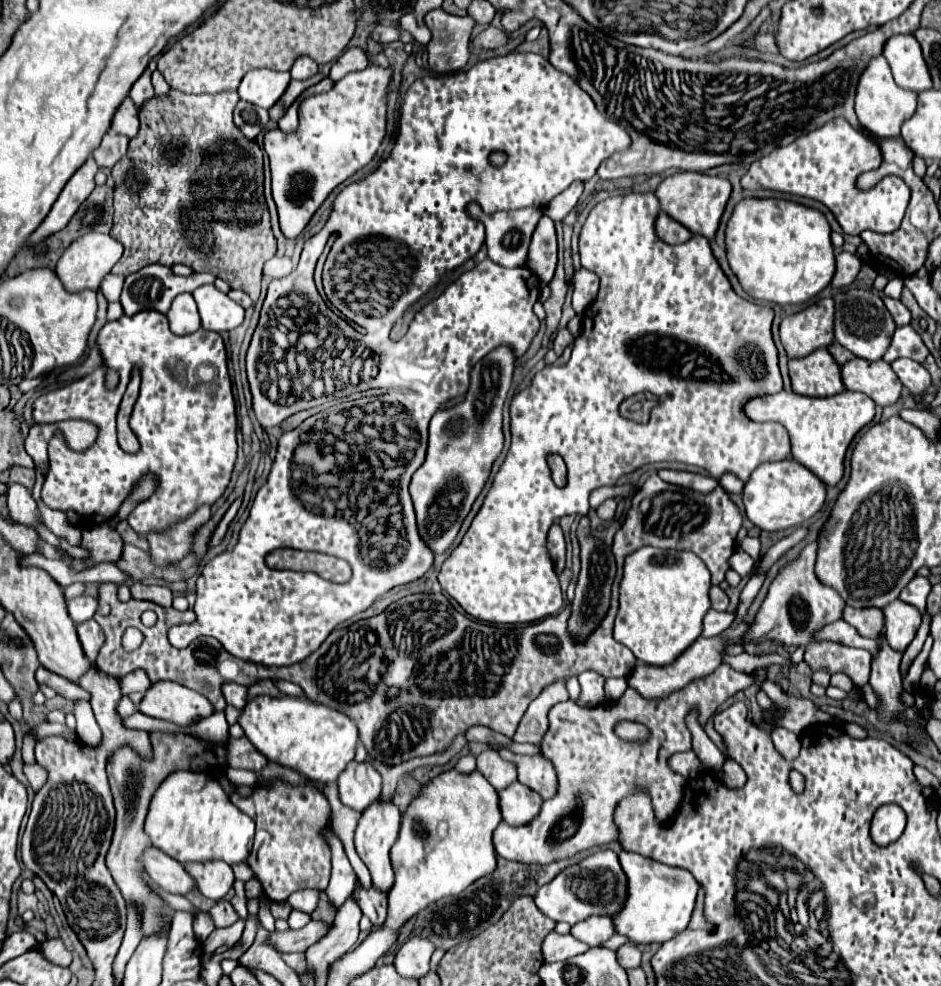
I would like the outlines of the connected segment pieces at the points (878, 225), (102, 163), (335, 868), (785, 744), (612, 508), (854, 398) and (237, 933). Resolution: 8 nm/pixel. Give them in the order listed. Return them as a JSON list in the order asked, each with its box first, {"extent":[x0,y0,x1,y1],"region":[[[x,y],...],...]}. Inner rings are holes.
[{"extent":[742,118,910,236],"region":[[[834,118],[824,126],[796,138],[792,144],[752,162],[750,170],[742,178],[742,186],[752,190],[770,188],[818,200],[830,208],[844,234],[856,236],[864,230],[888,234],[900,228],[910,200],[910,188],[902,182],[902,178],[892,176],[892,184],[876,184],[870,190],[860,190],[856,186],[858,176],[880,168],[880,164],[880,146],[862,132],[854,130],[844,118]]]},{"extent":[92,132,128,168],"region":[[[106,132],[106,136],[102,138],[102,144],[92,152],[96,164],[100,168],[112,168],[128,150],[128,138],[114,134],[114,132]]]},{"extent":[324,828,357,910],"region":[[[326,828],[324,834],[326,834],[328,844],[330,844],[332,864],[331,877],[326,888],[326,898],[339,910],[342,902],[348,898],[348,894],[352,894],[357,876],[355,872],[352,872],[352,866],[346,858],[344,846],[336,838],[336,834],[330,828]]]},{"extent":[772,728,800,760],"region":[[[774,728],[772,730],[772,742],[774,742],[776,750],[780,754],[784,754],[788,760],[796,758],[798,752],[800,752],[800,740],[798,740],[798,736],[792,734],[786,728]]]},{"extent":[596,498,616,522],"region":[[[610,498],[610,500],[602,502],[602,506],[600,506],[596,512],[598,512],[600,520],[604,520],[604,522],[610,522],[610,520],[614,518],[614,514],[616,514],[616,500],[614,500],[614,498]]]},{"extent":[744,390,874,486],"region":[[[782,390],[778,394],[748,400],[744,404],[744,414],[754,422],[780,422],[790,434],[794,460],[814,472],[826,486],[832,486],[844,474],[844,454],[852,438],[874,418],[874,406],[874,400],[862,392],[842,390],[836,396],[808,398]]]},{"extent":[202,920,244,954],"region":[[[238,920],[236,924],[228,926],[228,928],[216,928],[216,930],[202,942],[204,952],[206,952],[206,954],[212,954],[212,952],[214,952],[218,946],[222,946],[222,944],[232,946],[236,940],[240,940],[242,930],[244,930],[244,920]]]}]

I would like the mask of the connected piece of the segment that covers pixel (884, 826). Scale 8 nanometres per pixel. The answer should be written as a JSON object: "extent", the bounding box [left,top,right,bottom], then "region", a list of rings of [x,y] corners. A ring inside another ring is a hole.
{"extent":[872,804,906,846],"region":[[[896,804],[880,806],[872,818],[872,840],[880,846],[892,844],[906,826],[906,814]]]}

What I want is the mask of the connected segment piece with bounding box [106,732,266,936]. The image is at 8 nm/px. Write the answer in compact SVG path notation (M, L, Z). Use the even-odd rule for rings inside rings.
M150 732L152 738L152 752L154 756L150 760L144 760L136 754L136 750L116 750L112 758L108 758L108 782L116 806L116 826L114 826L114 836L110 850L106 854L106 866L118 884L126 904L132 904L140 910L142 914L142 934L156 934L156 930L168 930L172 922L172 910L166 906L166 902L158 896L152 894L152 888L144 880L144 866L140 866L140 858L148 846L152 846L150 838L144 832L144 818L148 812L148 804L156 788L164 782L164 778L176 770L194 770L194 772L214 772L214 770L226 770L228 766L232 768L242 768L242 770L252 770L260 774L260 770L266 766L264 754L260 754L252 742L242 736L242 738L228 738L226 748L220 752L218 744L204 742L192 734L172 734L172 732Z

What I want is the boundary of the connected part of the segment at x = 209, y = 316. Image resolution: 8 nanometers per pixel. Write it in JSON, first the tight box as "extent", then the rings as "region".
{"extent":[192,284,244,332],"region":[[[214,284],[200,286],[192,296],[198,304],[204,330],[228,332],[242,324],[244,308],[222,294]]]}

